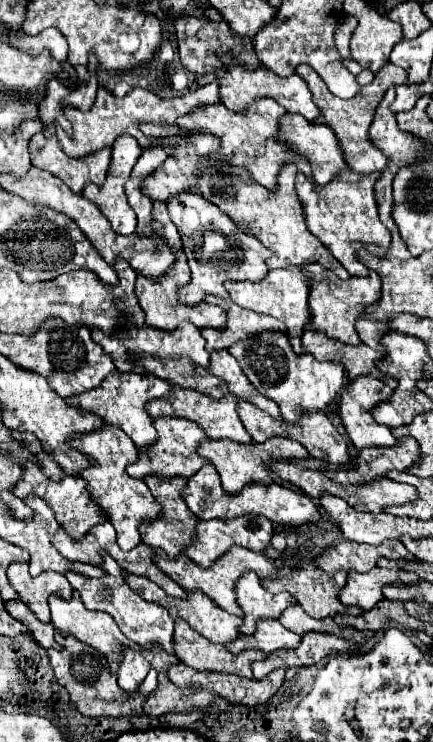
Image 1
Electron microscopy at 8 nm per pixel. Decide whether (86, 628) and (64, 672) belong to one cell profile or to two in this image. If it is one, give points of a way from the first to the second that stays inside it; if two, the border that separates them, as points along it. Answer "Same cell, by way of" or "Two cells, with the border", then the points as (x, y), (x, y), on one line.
Two cells, with the border (57, 634), (74, 636), (77, 640), (93, 647), (107, 659), (110, 669), (116, 675)

